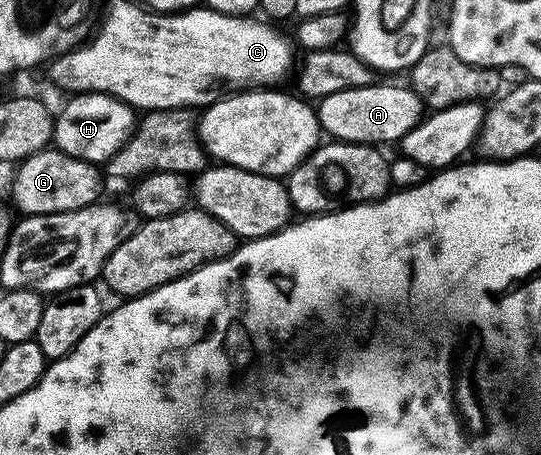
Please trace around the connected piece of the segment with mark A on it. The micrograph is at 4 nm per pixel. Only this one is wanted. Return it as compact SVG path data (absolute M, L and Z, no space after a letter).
M376 83L360 89L342 89L318 102L319 123L328 138L339 143L383 143L398 142L425 116L423 100L415 90L403 85Z

